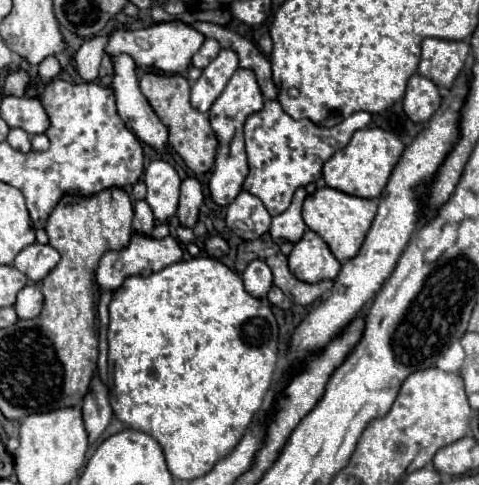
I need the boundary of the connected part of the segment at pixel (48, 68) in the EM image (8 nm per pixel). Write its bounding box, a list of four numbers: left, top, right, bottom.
[38,56,60,82]

